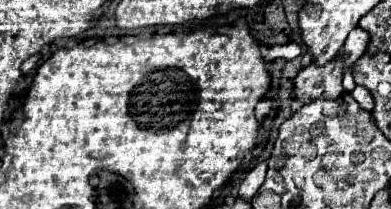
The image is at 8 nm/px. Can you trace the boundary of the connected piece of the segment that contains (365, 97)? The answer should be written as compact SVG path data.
M356 86L350 94L354 96L354 100L356 100L360 106L364 106L364 108L368 108L368 112L372 112L372 108L374 108L374 100L372 100L370 92L364 92L360 86Z

